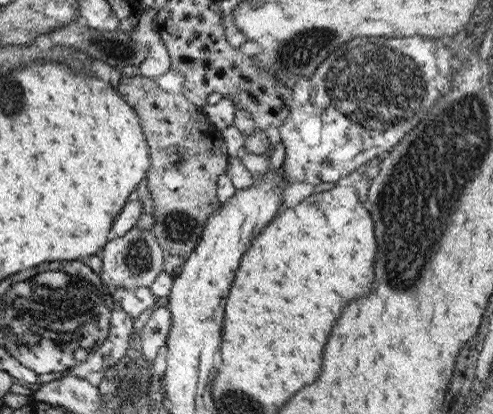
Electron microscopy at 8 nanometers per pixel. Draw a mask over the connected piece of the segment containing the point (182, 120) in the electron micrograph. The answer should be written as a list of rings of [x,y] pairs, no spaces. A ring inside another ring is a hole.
[[[123,74],[115,89],[137,111],[143,125],[151,161],[146,174],[153,200],[153,227],[149,232],[161,246],[167,274],[176,277],[201,239],[207,219],[224,204],[217,198],[217,182],[229,169],[227,147],[202,107],[184,95],[165,92],[151,77]]]

